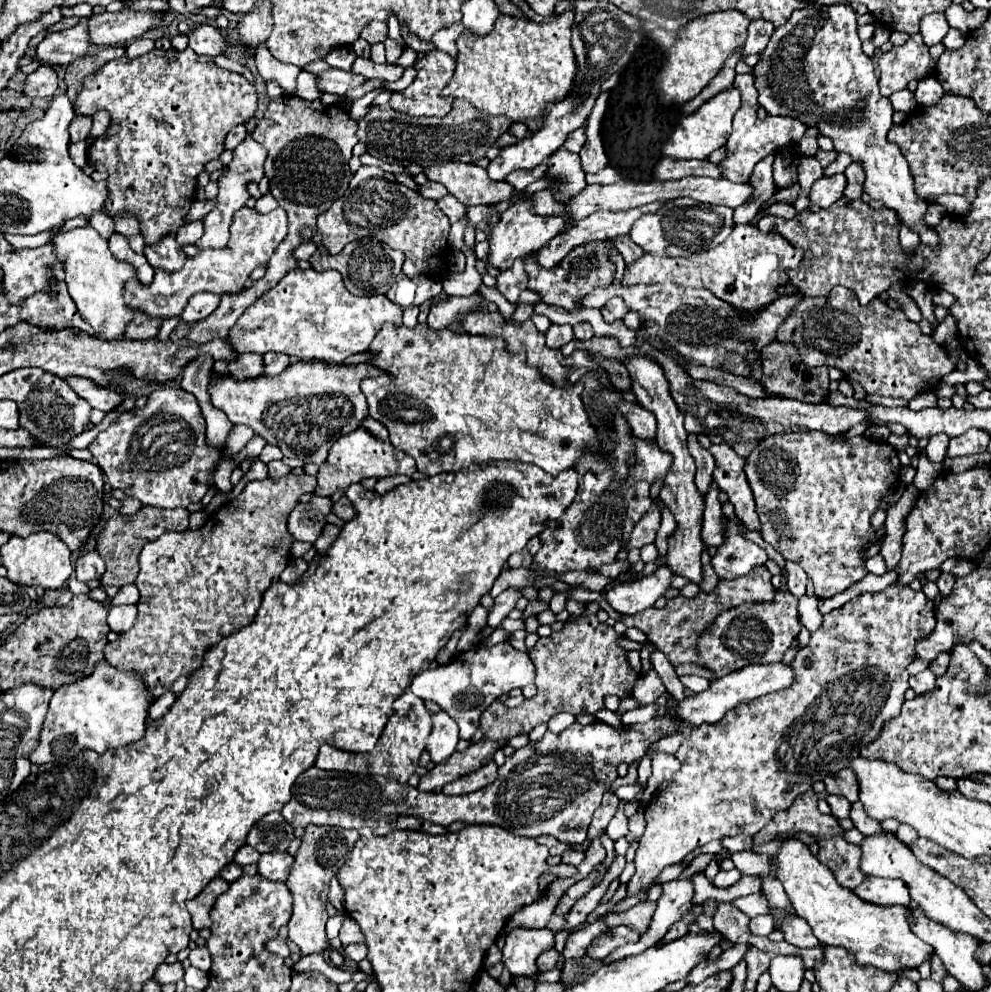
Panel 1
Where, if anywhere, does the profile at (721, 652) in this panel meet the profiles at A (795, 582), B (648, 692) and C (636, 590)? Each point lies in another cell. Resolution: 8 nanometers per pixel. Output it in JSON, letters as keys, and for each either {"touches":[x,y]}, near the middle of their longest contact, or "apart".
{"A":{"touches":[792,594]},"B":"apart","C":"apart"}

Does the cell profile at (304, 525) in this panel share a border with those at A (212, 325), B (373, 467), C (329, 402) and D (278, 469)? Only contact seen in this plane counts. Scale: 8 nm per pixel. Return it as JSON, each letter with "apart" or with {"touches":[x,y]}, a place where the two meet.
{"A":"apart","B":{"touches":[322,495]},"C":"apart","D":"apart"}

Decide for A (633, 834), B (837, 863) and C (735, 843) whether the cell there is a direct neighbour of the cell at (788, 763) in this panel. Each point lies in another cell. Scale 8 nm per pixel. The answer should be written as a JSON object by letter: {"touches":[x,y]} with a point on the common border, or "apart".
{"A":{"touches":[644,828]},"B":{"touches":[781,810]},"C":{"touches":[736,835]}}

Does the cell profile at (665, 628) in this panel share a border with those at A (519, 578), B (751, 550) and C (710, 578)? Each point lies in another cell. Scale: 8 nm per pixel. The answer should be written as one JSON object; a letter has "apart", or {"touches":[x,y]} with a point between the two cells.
{"A":"apart","B":{"touches":[742,575]},"C":{"touches":[712,590]}}

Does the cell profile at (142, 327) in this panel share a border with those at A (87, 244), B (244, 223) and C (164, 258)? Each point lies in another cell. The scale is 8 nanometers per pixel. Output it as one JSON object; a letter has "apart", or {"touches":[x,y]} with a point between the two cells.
{"A":{"touches":[129,323]},"B":{"touches":[151,315]},"C":"apart"}

